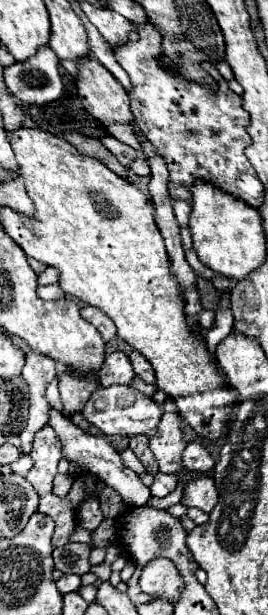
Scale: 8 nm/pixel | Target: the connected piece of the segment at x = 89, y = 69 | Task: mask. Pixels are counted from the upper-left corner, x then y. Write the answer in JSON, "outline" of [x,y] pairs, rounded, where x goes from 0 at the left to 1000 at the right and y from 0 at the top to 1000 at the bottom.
{"outline":[[[362,98],[295,101],[295,163],[325,185],[340,185],[377,202],[496,202],[489,163],[459,140],[422,127],[422,120],[377,107]]]}

